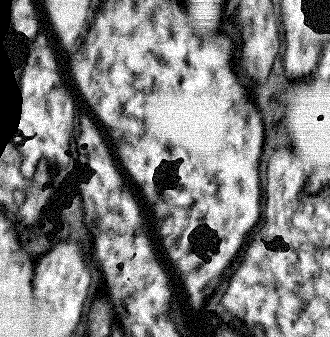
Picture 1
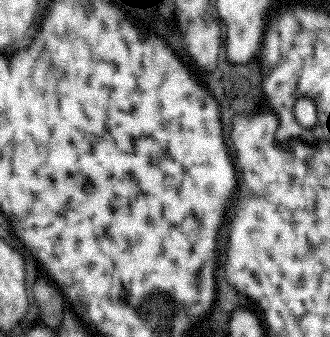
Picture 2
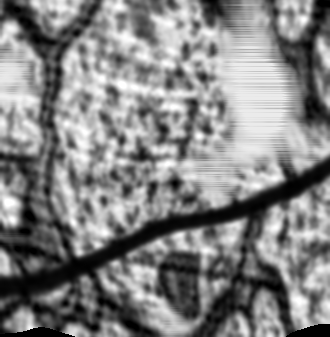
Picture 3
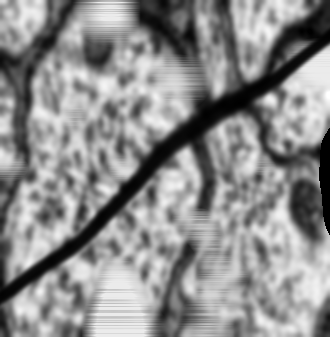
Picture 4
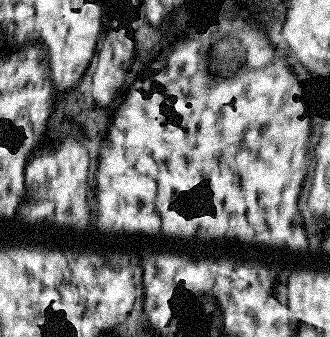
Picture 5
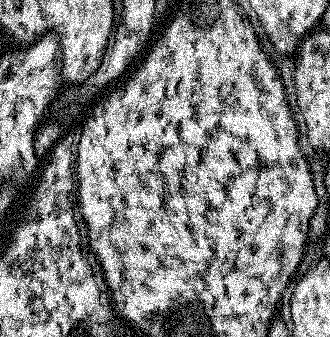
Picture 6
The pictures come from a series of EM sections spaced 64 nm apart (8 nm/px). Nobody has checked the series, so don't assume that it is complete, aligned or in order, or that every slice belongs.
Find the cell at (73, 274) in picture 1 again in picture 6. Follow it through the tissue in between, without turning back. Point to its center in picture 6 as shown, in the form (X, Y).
(319, 306)

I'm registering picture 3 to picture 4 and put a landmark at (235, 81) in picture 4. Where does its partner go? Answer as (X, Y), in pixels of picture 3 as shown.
(279, 41)

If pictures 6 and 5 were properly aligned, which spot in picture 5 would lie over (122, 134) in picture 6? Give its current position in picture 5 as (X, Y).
(150, 172)

